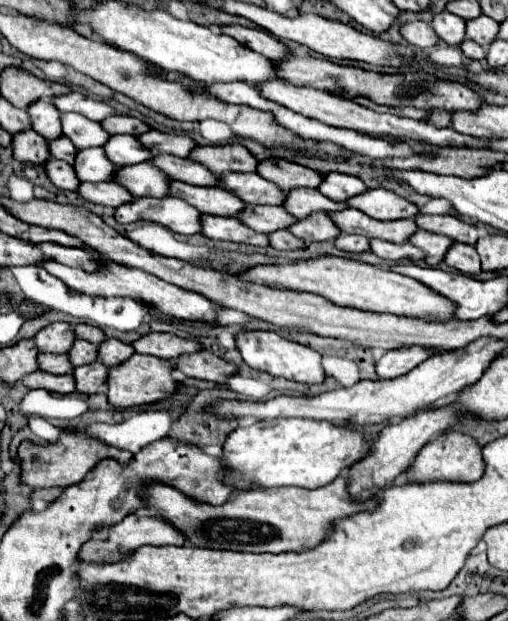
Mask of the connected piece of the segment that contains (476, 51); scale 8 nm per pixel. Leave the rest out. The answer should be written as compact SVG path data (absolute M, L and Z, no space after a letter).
M465 39L465 41L461 43L461 51L463 51L465 57L477 59L477 61L483 61L485 55L487 55L487 51L485 51L481 45L477 45L475 41L471 41L471 39Z

